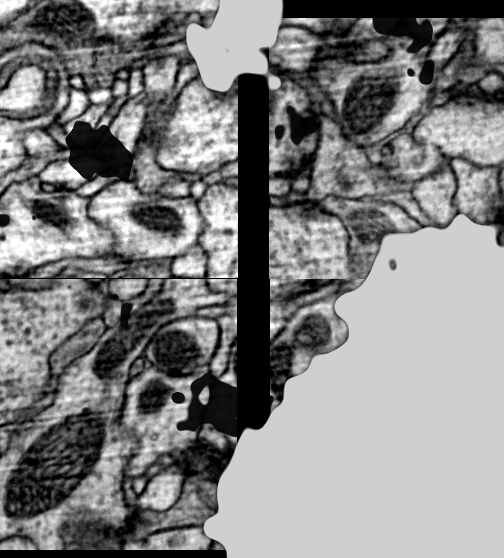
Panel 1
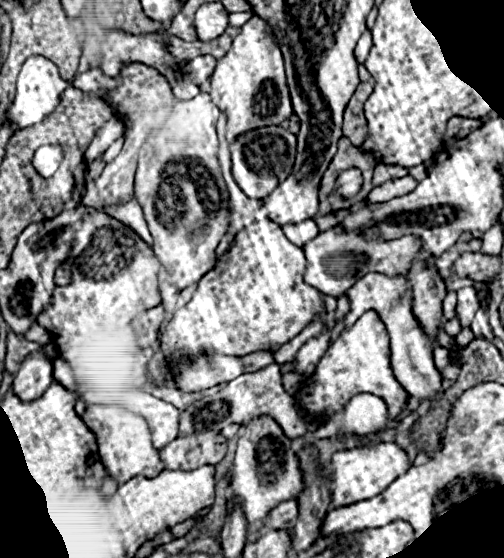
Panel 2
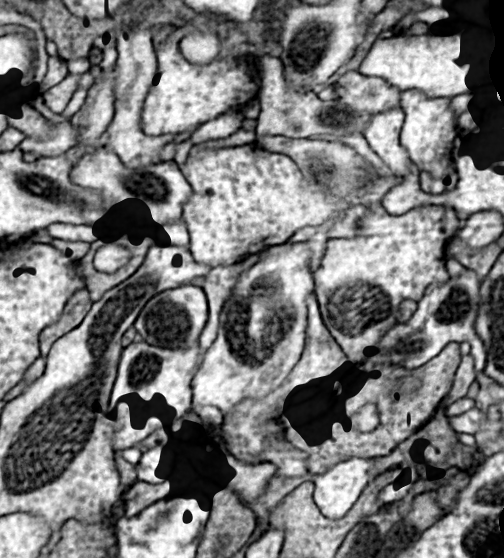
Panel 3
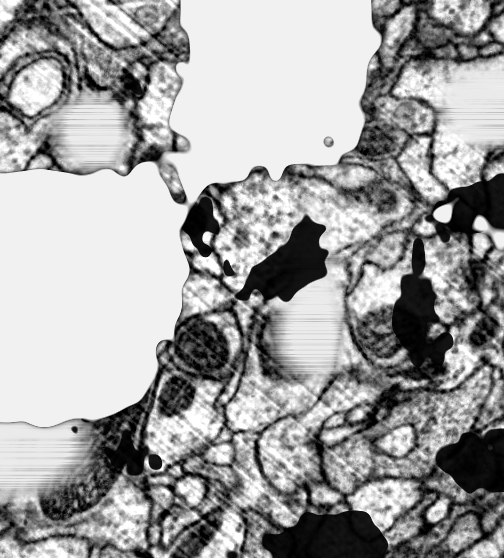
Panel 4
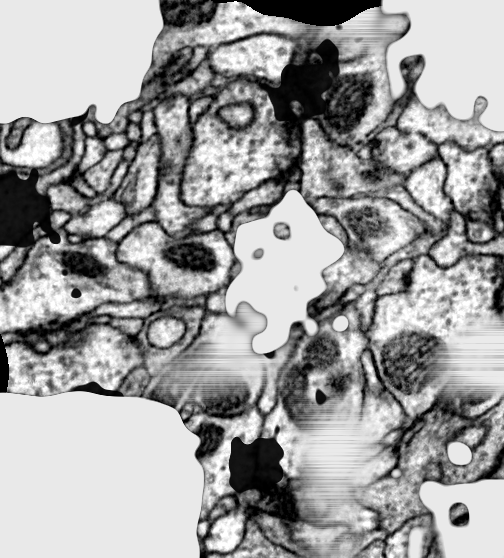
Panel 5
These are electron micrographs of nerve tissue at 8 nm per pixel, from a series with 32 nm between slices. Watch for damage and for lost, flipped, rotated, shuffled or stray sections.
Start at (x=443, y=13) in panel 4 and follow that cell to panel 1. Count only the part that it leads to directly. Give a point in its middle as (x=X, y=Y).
(x=501, y=38)

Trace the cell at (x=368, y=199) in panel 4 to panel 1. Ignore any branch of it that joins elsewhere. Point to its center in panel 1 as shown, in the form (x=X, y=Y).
(x=292, y=259)

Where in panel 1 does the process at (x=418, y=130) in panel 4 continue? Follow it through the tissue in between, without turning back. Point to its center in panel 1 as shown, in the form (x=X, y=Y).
(x=405, y=162)

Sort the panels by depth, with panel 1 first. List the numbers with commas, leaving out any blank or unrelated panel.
1, 5, 3, 2, 4

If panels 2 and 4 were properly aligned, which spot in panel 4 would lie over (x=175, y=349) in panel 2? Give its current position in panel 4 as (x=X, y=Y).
(x=371, y=213)

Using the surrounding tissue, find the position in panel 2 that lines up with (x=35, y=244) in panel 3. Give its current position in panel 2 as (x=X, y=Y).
(x=420, y=161)

